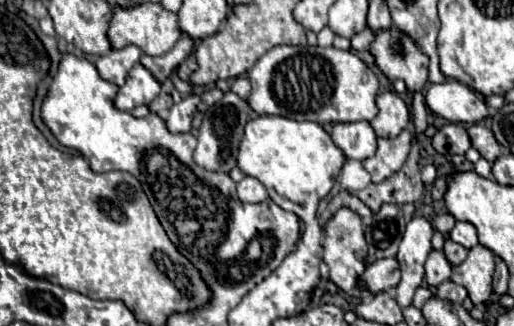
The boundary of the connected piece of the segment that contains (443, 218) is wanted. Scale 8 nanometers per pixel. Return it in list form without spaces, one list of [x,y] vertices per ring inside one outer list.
[[[441,214],[435,218],[435,230],[439,230],[441,234],[449,234],[455,226],[455,218],[451,214]]]

